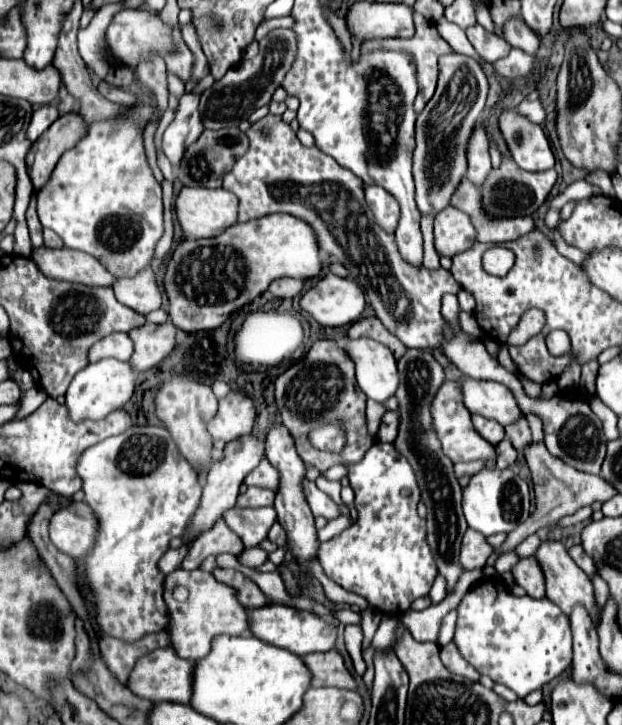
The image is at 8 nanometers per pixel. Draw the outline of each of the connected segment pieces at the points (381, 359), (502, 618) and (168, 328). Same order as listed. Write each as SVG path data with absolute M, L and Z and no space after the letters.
M371 338L349 340L345 346L357 370L357 384L375 402L385 402L399 386L397 362L381 342Z
M481 580L471 588L459 608L457 630L453 642L457 644L463 658L479 670L479 674L489 676L494 682L501 683L516 692L518 698L524 699L530 692L561 676L571 666L571 628L569 618L555 606L551 600L535 600L531 596L513 596L507 592L505 584L493 580Z
M145 322L145 326L133 328L129 332L135 344L135 352L129 360L133 370L145 372L157 366L163 358L167 358L177 344L177 332L179 328L175 328L171 322L165 322L165 324Z

